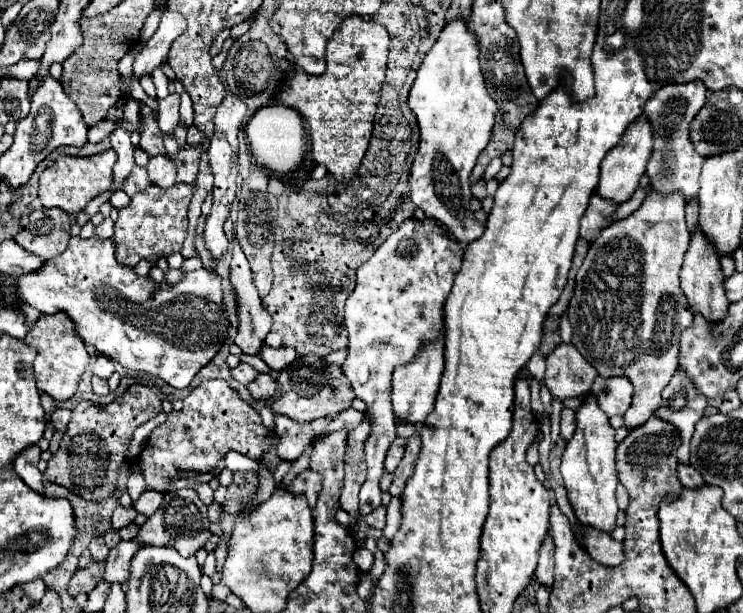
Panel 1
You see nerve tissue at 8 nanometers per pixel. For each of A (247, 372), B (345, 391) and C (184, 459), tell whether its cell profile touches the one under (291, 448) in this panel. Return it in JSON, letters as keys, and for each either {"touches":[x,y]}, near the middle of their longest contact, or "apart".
{"A":"apart","B":{"touches":[303,421]},"C":{"touches":[276,437]}}

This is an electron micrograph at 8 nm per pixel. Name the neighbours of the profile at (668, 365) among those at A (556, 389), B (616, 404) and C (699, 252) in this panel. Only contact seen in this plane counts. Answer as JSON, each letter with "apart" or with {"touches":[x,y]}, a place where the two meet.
{"A":{"touches":[585,359]},"B":{"touches":[630,383]},"C":{"touches":[679,276]}}

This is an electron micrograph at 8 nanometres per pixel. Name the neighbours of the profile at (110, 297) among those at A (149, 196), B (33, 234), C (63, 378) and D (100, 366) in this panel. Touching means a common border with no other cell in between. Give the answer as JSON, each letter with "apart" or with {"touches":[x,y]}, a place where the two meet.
{"A":{"touches":[116,258]},"B":{"touches":[62,252]},"C":{"touches":[72,321]},"D":{"touches":[105,355]}}

